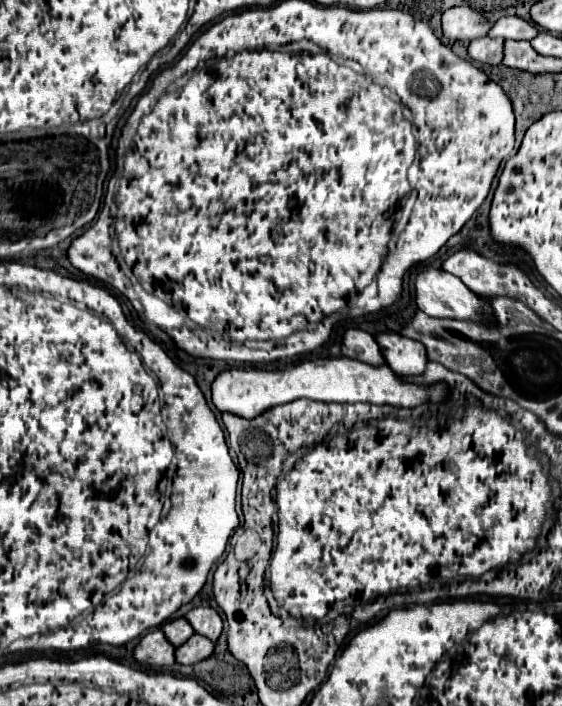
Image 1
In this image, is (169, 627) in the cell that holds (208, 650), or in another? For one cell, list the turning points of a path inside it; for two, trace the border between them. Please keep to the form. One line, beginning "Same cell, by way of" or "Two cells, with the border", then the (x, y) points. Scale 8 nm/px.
Two cells, with the border (177, 649), (180, 646), (182, 646), (182, 644), (185, 644), (195, 633)

